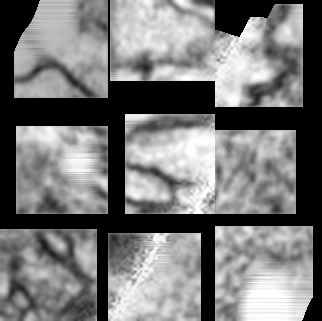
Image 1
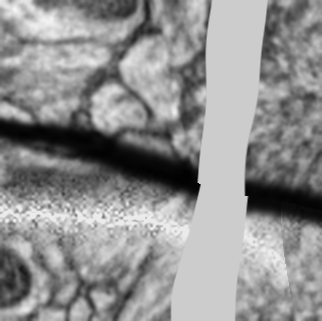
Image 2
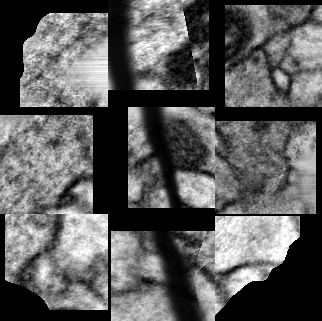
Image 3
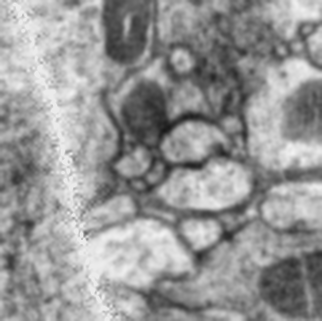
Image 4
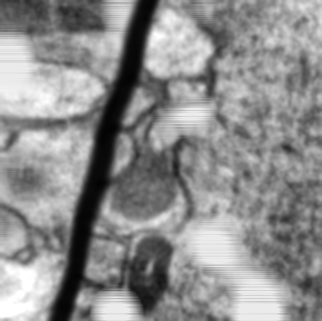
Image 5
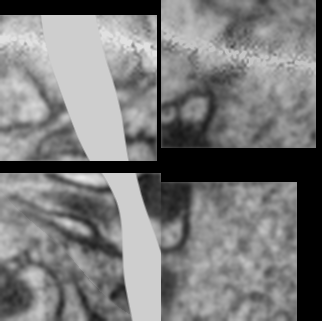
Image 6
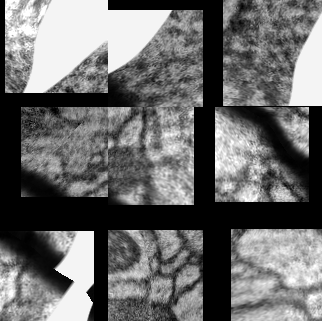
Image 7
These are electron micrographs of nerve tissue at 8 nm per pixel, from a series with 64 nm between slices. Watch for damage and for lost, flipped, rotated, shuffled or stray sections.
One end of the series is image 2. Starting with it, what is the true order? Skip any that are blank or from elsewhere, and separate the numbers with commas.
2, 7, 6, 1, 3, 5, 4

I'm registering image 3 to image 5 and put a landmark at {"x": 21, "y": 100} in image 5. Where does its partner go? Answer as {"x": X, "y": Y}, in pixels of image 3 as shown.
{"x": 209, "y": 308}

